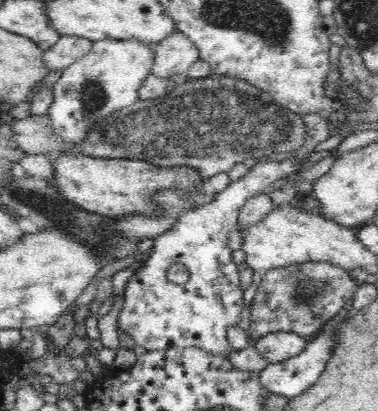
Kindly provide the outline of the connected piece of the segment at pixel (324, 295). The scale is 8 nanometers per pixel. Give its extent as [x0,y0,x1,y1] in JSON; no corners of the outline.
[249,261,358,341]

